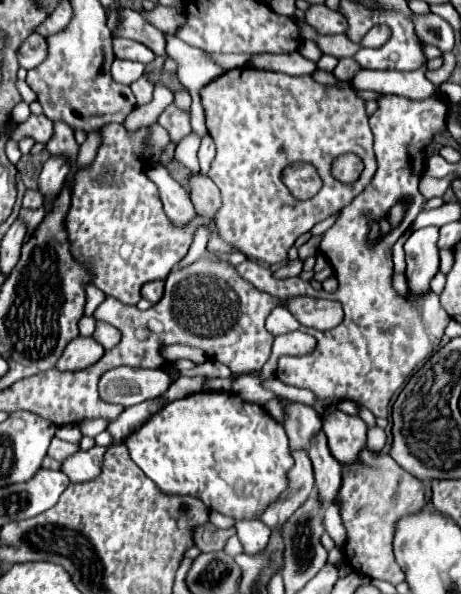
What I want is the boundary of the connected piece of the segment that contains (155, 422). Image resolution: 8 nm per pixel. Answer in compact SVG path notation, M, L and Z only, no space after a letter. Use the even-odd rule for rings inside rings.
M224 391L194 393L168 403L126 439L126 447L134 463L162 493L198 497L210 511L228 515L234 521L260 519L260 513L264 513L264 509L268 509L268 505L288 487L288 469L292 469L288 435L280 423L272 421L260 405L240 403L238 395Z

